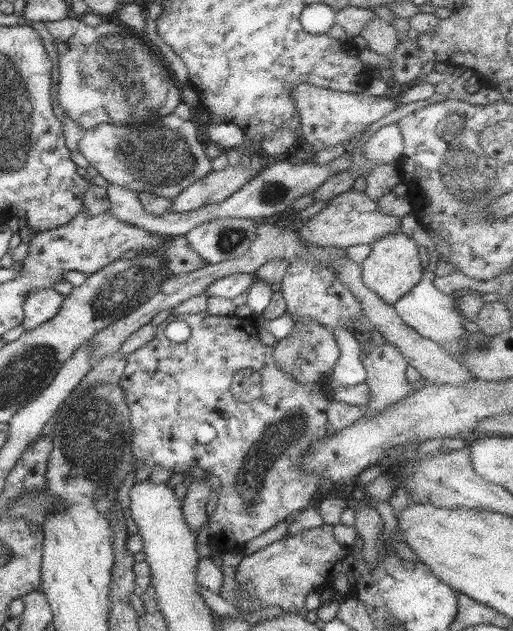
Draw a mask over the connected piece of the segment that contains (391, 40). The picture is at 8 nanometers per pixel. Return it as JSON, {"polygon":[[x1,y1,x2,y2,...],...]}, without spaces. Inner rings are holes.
{"polygon":[[374,17,374,20,366,23,359,36,366,40,370,50,384,56,390,56,401,39,399,32,396,32,390,23,380,17]]}

